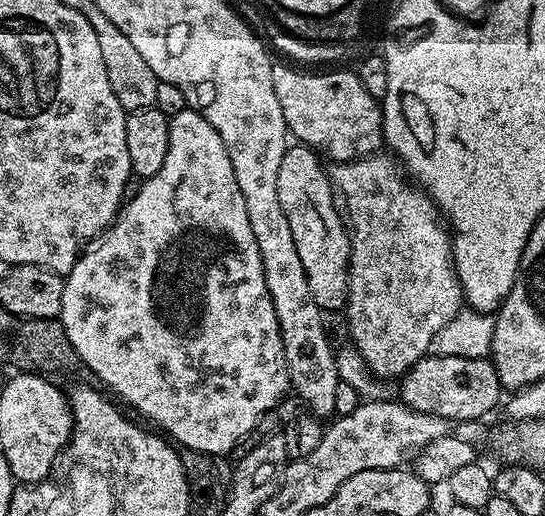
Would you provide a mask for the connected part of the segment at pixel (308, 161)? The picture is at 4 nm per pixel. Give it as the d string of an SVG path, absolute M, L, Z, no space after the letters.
M306 145L288 146L285 157L281 157L281 169L277 173L277 197L281 197L281 209L285 209L285 218L289 221L289 229L293 229L293 242L297 245L297 254L301 257L301 265L305 265L305 277L309 281L309 293L313 293L313 301L325 313L331 313L347 302L347 287L351 284L351 236L348 224L341 214L337 202L337 192L319 164L320 156Z

